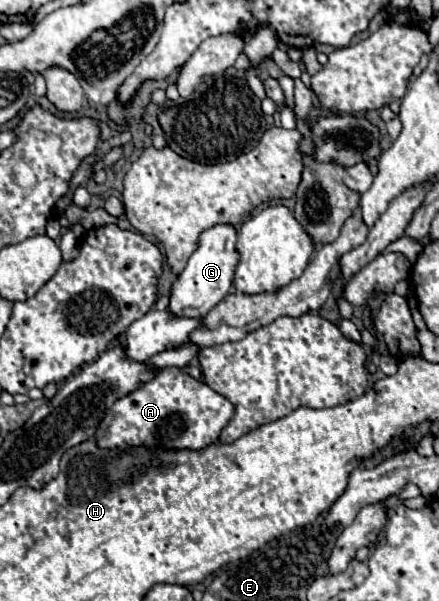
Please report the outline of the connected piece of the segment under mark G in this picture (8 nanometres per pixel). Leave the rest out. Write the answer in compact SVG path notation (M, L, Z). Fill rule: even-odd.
M217 225L201 233L197 251L189 257L185 269L175 277L171 285L169 313L173 317L201 319L229 293L231 283L233 283L235 265L237 265L235 239L237 239L237 231L233 225Z

